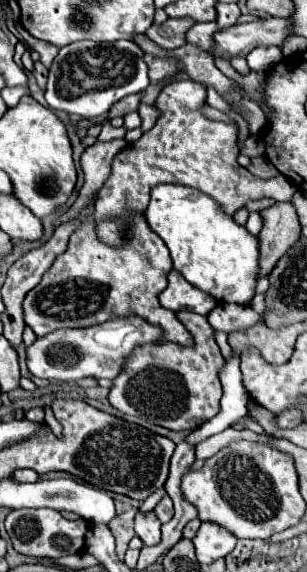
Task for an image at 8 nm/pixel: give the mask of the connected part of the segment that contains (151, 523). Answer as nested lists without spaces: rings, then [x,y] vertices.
[[[137,511],[135,515],[135,533],[143,539],[145,545],[157,545],[161,541],[161,521],[155,511]]]

